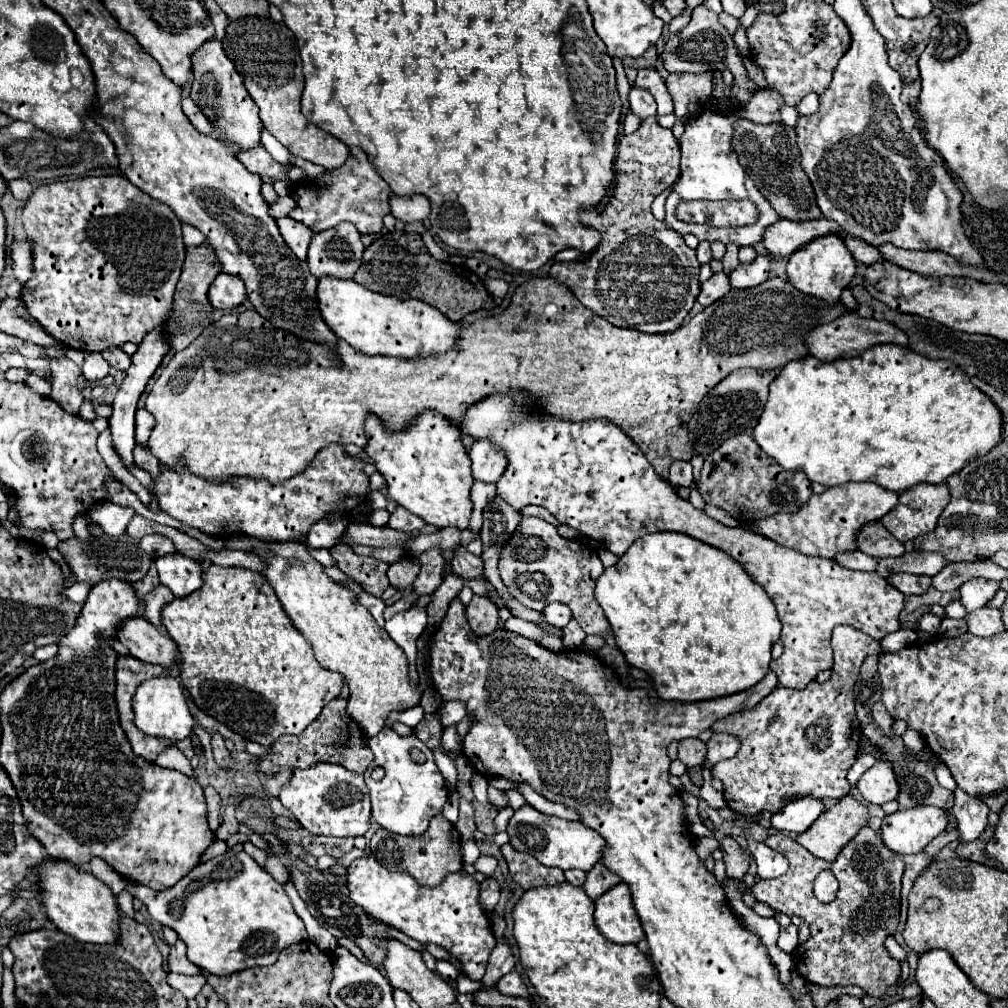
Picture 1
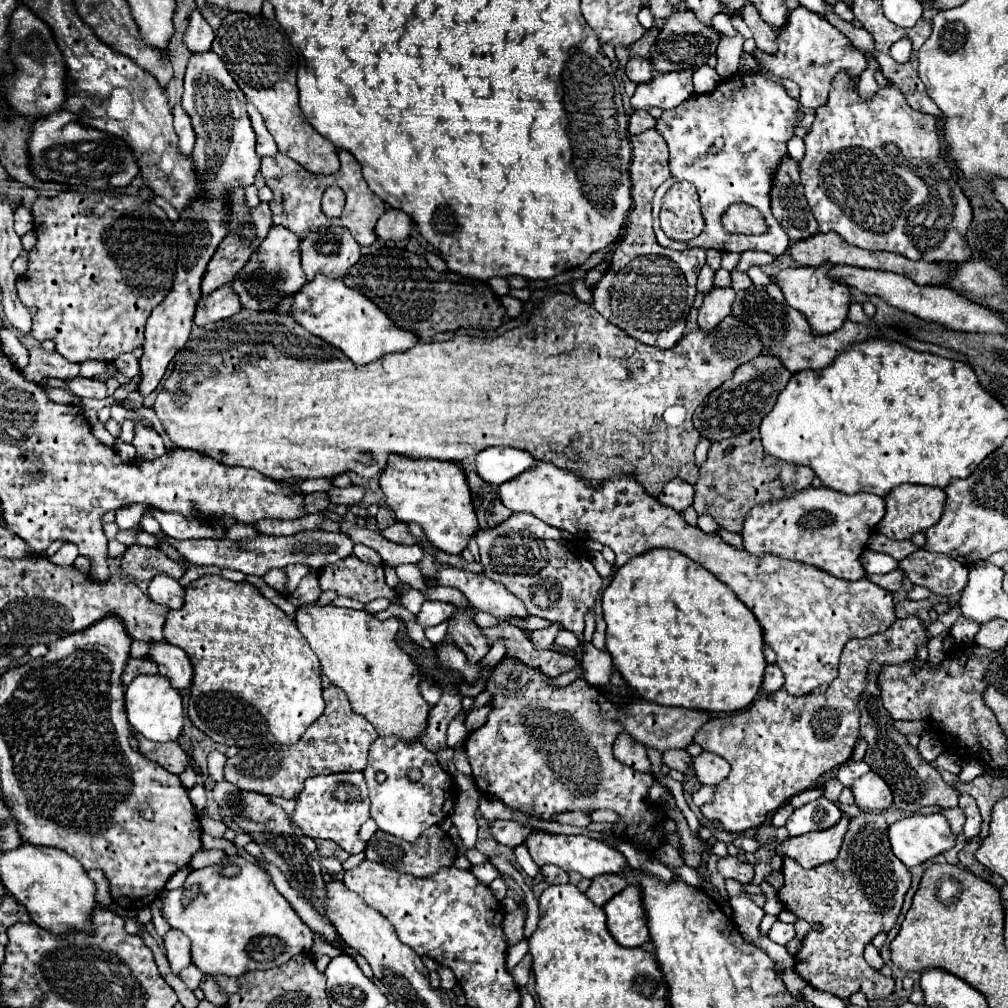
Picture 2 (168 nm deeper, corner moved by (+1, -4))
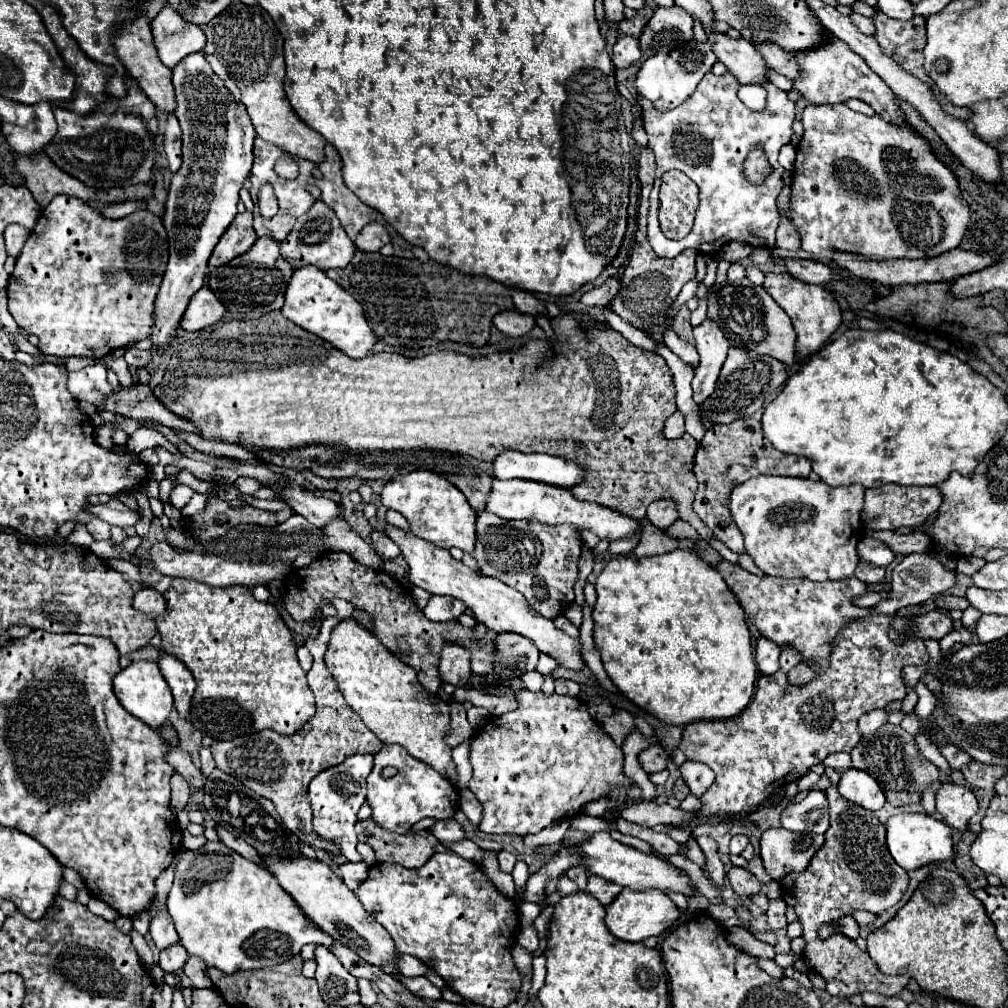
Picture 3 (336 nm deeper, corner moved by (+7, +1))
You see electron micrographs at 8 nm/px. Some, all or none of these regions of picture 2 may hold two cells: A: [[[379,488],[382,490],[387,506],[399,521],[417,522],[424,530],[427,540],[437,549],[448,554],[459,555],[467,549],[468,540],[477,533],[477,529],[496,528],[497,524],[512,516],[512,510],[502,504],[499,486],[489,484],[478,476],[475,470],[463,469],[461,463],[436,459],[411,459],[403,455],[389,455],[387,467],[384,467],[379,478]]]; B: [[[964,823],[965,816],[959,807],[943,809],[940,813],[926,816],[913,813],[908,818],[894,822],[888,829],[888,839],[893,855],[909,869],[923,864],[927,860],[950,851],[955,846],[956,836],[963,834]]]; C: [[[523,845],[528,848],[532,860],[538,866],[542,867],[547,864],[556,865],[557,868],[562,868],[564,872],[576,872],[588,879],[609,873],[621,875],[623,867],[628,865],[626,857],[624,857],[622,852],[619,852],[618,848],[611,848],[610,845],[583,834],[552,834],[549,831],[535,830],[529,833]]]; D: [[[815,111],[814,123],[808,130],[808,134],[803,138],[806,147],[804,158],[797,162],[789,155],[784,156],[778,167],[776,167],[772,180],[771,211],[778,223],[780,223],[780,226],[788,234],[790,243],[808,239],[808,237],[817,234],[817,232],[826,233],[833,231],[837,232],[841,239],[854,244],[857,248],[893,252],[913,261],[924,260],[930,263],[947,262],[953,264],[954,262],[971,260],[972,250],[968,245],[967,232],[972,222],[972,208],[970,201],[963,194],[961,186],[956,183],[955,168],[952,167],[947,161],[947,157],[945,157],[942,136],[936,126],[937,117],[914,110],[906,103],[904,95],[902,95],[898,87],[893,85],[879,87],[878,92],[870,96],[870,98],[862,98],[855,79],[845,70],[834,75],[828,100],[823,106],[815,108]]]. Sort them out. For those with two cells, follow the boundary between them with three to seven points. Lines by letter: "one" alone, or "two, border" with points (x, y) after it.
A: two, border (465, 469), (464, 474), (479, 528)
B: two, border (940, 813), (945, 817), (951, 833), (955, 837)
C: one
D: two, border (799, 162), (798, 172), (803, 195), (807, 206), (818, 224), (819, 231)

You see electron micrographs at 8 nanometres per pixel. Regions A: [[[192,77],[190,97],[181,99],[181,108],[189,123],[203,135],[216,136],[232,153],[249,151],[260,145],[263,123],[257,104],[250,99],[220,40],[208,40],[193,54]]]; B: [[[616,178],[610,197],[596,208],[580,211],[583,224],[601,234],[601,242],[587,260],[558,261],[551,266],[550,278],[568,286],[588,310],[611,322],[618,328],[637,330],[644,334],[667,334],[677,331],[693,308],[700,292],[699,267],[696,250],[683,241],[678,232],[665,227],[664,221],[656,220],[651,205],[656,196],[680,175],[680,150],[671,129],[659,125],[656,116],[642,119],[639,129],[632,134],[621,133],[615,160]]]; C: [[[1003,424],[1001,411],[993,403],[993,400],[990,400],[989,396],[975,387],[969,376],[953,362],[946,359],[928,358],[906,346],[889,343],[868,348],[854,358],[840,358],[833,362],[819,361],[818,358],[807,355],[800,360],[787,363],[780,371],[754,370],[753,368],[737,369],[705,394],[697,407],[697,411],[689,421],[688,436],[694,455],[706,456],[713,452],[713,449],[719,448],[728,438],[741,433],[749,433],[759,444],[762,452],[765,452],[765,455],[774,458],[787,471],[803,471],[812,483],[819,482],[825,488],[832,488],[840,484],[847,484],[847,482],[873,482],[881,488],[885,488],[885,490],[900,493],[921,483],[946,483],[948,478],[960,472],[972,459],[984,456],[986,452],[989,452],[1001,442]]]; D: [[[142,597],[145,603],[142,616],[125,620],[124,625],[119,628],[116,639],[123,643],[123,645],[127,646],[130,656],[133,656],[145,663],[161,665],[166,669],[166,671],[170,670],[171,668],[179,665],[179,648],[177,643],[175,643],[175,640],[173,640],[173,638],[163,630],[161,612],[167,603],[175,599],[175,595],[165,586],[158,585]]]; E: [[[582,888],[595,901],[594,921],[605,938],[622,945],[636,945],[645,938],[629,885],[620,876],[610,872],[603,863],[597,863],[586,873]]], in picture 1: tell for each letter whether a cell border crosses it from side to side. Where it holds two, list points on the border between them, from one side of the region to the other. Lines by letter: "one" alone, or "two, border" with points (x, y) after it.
A: two, border (190, 96), (213, 127), (215, 135)
B: one
C: two, border (778, 371), (768, 385), (766, 402), (757, 423), (752, 429), (752, 434)
D: two, border (140, 616), (151, 623), (161, 628)
E: two, border (621, 882), (613, 885), (594, 900)

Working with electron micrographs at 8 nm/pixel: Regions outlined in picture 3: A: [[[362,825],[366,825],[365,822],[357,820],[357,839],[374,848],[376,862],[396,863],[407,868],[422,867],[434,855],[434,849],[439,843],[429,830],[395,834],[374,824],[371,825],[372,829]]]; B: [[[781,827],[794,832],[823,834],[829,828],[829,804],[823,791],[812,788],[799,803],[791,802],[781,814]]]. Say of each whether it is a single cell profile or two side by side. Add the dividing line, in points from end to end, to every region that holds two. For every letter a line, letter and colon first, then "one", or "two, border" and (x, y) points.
A: one
B: one

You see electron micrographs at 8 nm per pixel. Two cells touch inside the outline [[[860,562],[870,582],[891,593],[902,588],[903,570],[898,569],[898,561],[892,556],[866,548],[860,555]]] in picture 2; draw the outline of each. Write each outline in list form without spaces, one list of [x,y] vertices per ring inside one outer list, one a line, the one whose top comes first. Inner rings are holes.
[[[867,548],[860,555],[860,562],[867,576],[871,574],[886,574],[898,568],[898,561],[892,556],[882,552],[873,552],[873,550]]]
[[[895,568],[895,570],[891,570],[891,572],[887,572],[886,574],[871,574],[867,578],[870,582],[893,593],[898,592],[902,588],[904,574],[903,570]]]

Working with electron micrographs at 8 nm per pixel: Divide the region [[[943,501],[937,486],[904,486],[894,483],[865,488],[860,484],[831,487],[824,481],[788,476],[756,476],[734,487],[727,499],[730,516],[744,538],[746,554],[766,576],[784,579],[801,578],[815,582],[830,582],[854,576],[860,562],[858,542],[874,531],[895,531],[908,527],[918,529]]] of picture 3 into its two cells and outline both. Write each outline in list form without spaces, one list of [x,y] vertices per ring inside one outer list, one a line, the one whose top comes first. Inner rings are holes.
[[[756,476],[734,487],[727,499],[730,516],[744,538],[746,554],[766,576],[830,582],[854,576],[860,562],[858,542],[867,535],[861,524],[865,487],[860,484],[831,487],[824,481],[788,476]]]
[[[894,483],[865,488],[861,524],[867,532],[895,531],[908,527],[918,529],[935,511],[939,511],[943,501],[942,492],[937,486],[904,486]]]

